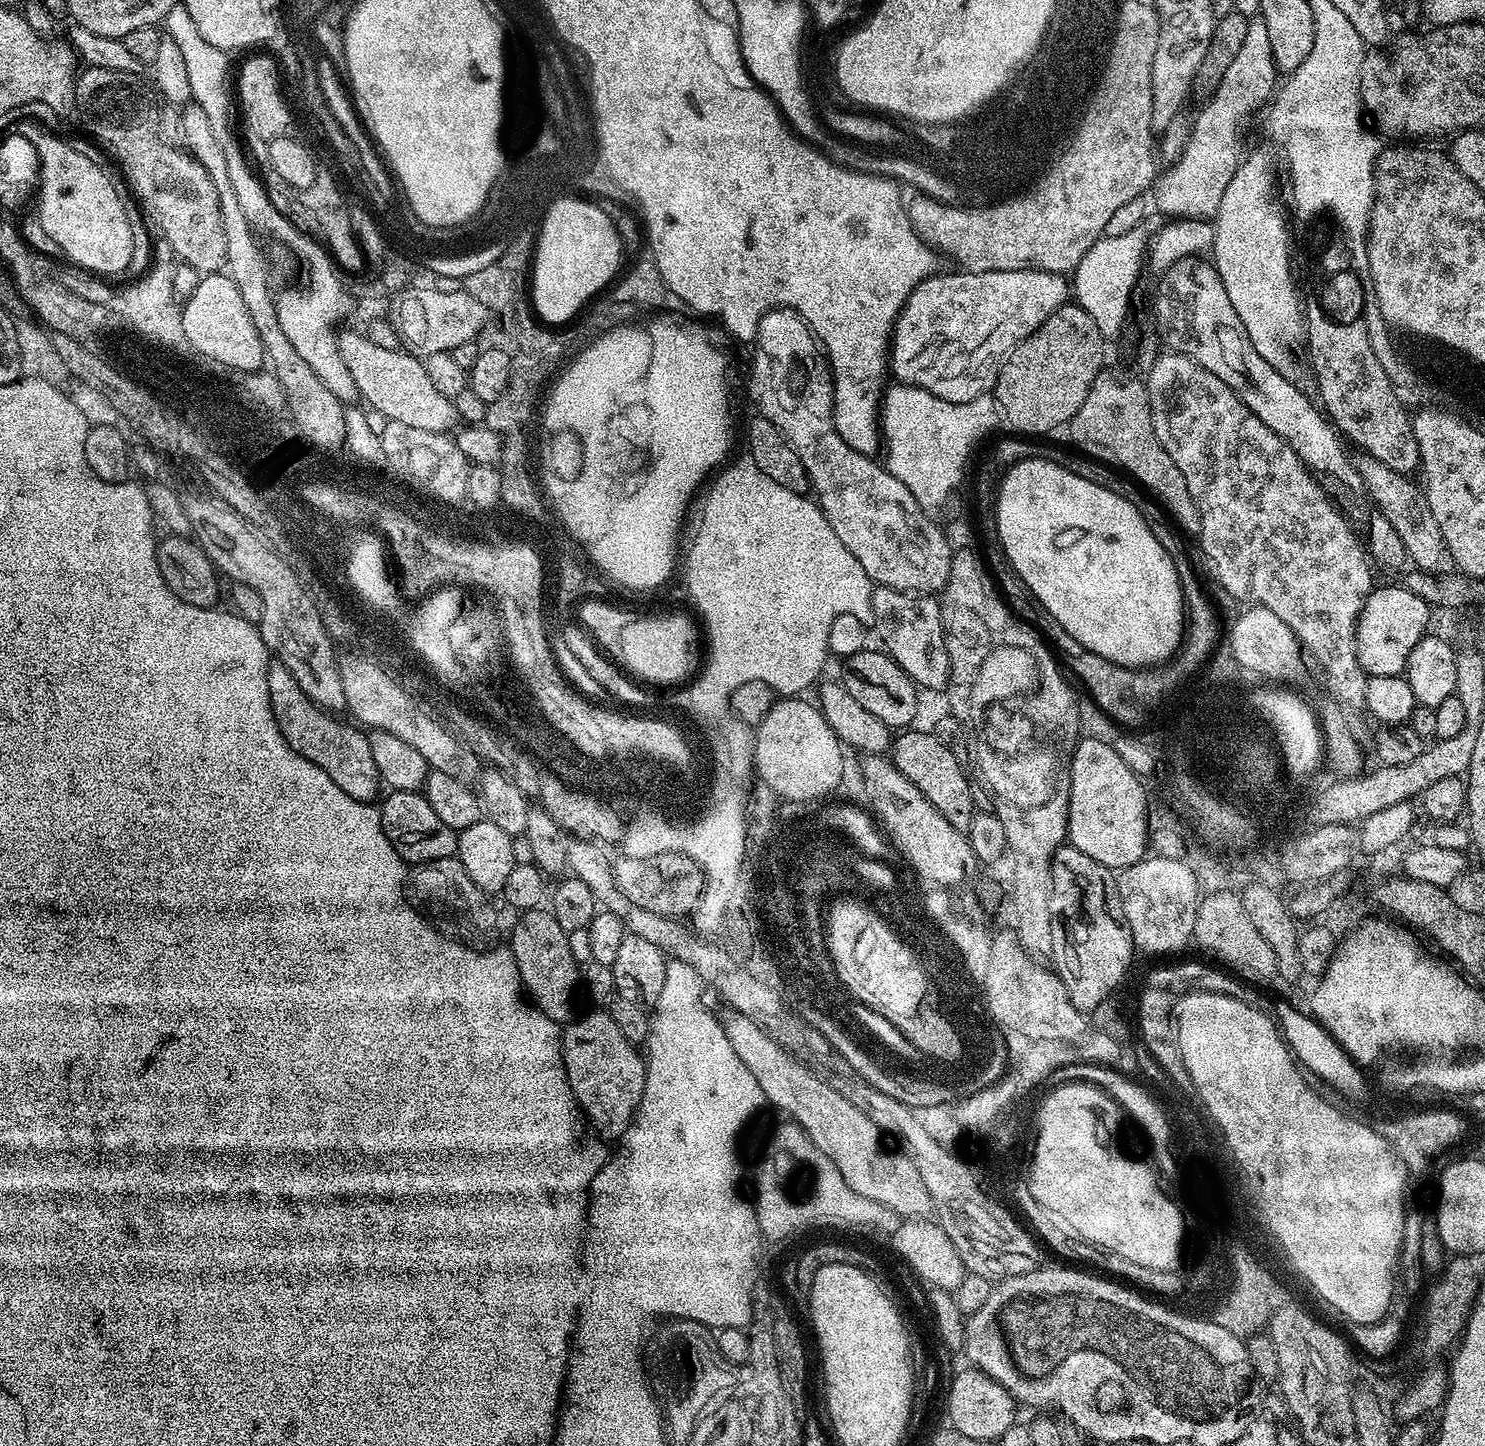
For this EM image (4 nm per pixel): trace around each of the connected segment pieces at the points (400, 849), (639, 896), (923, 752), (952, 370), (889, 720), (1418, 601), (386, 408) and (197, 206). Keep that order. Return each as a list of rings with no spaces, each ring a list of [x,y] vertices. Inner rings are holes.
[[[389,791],[379,805],[383,833],[405,863],[423,864],[457,853],[459,839],[455,829],[446,825],[434,812],[429,800],[419,791]],[[388,795],[388,796],[387,796]],[[387,796],[387,797],[386,797]],[[385,799],[385,800],[384,800]]]
[[[664,853],[653,860],[646,856],[629,858],[621,855],[618,858],[613,863],[615,882],[632,905],[673,918],[684,918],[680,916],[691,915],[695,911],[702,896],[705,878],[702,870],[685,855]]]
[[[901,731],[895,737],[890,749],[892,763],[895,766],[902,766],[902,770],[906,770],[906,774],[910,774],[910,782],[914,782],[918,786],[918,790],[922,790],[922,794],[926,794],[926,798],[930,798],[930,802],[942,814],[942,818],[946,818],[946,822],[950,822],[950,826],[954,826],[959,832],[967,833],[970,826],[970,818],[974,818],[974,814],[978,810],[978,804],[976,804],[975,798],[972,797],[972,788],[968,785],[967,774],[964,773],[965,765],[952,753],[951,747],[943,744],[931,731],[912,731]]]
[[[1033,268],[993,272],[955,271],[941,271],[928,276],[902,306],[896,327],[892,330],[890,372],[901,384],[926,390],[939,400],[961,404],[993,391],[1003,361],[1028,335],[1038,330],[1066,304],[1064,291],[1069,291],[1070,284],[1061,273]]]
[[[865,650],[847,657],[843,664],[842,683],[846,686],[846,690],[850,690],[854,699],[863,708],[870,710],[874,718],[878,718],[889,730],[904,730],[911,725],[908,723],[915,718],[916,711],[920,708],[921,693],[916,683],[906,674],[906,670],[898,666],[894,657],[883,650],[877,652]]]
[[[1405,586],[1373,587],[1360,619],[1356,621],[1356,657],[1368,676],[1398,676],[1407,669],[1408,659],[1428,628],[1430,605]]]
[[[341,331],[337,346],[350,377],[356,383],[359,399],[369,409],[372,407],[374,411],[381,412],[385,421],[393,420],[402,422],[405,426],[414,426],[414,430],[445,434],[451,433],[457,427],[455,403],[449,397],[438,394],[438,389],[430,383],[421,357],[400,348],[385,350],[370,342],[367,335],[360,333],[359,336],[356,332]]]
[[[85,67],[83,71],[76,77],[76,106],[74,109],[75,115],[80,115],[80,124],[85,128],[87,135],[91,137],[97,145],[104,150],[105,153],[114,161],[115,167],[122,173],[127,185],[130,187],[133,197],[138,201],[140,215],[146,225],[151,237],[164,238],[172,251],[177,252],[181,256],[180,260],[185,265],[188,265],[197,270],[200,274],[216,274],[225,267],[227,258],[227,242],[228,238],[225,234],[224,219],[222,219],[221,208],[219,206],[218,192],[214,188],[214,182],[210,180],[210,176],[203,166],[192,155],[189,155],[183,147],[175,148],[172,144],[167,144],[164,141],[164,136],[160,133],[160,108],[156,105],[158,101],[157,93],[154,91],[153,85],[147,79],[143,80],[143,75],[140,72],[123,72],[122,70],[106,70],[105,68],[89,68]]]

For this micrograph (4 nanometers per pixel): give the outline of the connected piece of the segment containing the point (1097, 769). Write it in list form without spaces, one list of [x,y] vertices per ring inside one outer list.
[[[1081,739],[1072,753],[1067,843],[1113,870],[1129,868],[1145,859],[1149,851],[1150,810],[1142,785],[1141,778],[1126,766],[1107,739]]]

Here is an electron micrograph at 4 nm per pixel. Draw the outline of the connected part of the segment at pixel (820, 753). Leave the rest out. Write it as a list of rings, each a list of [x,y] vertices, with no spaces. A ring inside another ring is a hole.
[[[780,698],[770,710],[770,714],[766,714],[766,718],[762,718],[762,722],[756,725],[758,728],[758,774],[766,777],[766,783],[772,784],[773,790],[780,792],[788,792],[788,797],[810,798],[816,792],[828,792],[828,789],[833,789],[842,784],[844,779],[844,752],[840,739],[834,734],[832,727],[826,722],[826,718],[820,712],[819,707],[815,703],[807,704],[804,698]]]

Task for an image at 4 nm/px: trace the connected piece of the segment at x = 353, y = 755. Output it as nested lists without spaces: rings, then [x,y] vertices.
[[[269,663],[266,686],[270,696],[272,717],[276,719],[280,733],[284,735],[284,741],[299,756],[314,762],[314,766],[326,770],[326,774],[334,778],[334,786],[338,786],[338,790],[346,790],[350,798],[365,802],[375,801],[377,799],[375,796],[381,795],[382,781],[370,752],[367,735],[359,727],[351,728],[350,725],[336,720],[340,718],[320,708],[310,698],[306,698],[306,694],[302,694],[302,690],[294,682],[284,664]]]

